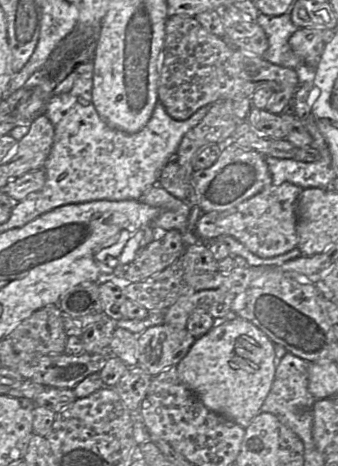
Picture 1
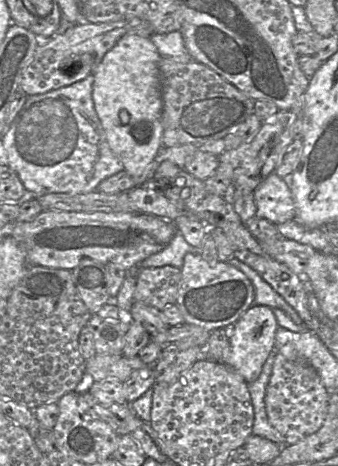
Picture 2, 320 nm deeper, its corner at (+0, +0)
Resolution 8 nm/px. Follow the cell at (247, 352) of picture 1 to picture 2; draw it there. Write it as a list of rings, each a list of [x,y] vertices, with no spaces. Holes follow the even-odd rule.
[[[253,305],[229,330],[229,356],[222,362],[238,372],[250,384],[255,381],[269,354],[276,349],[278,323],[273,310],[268,306]]]

